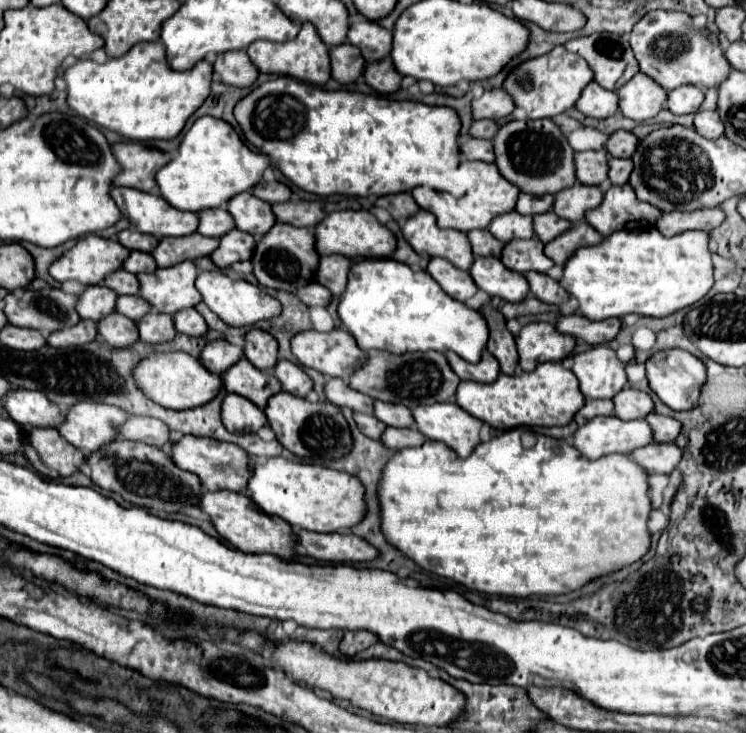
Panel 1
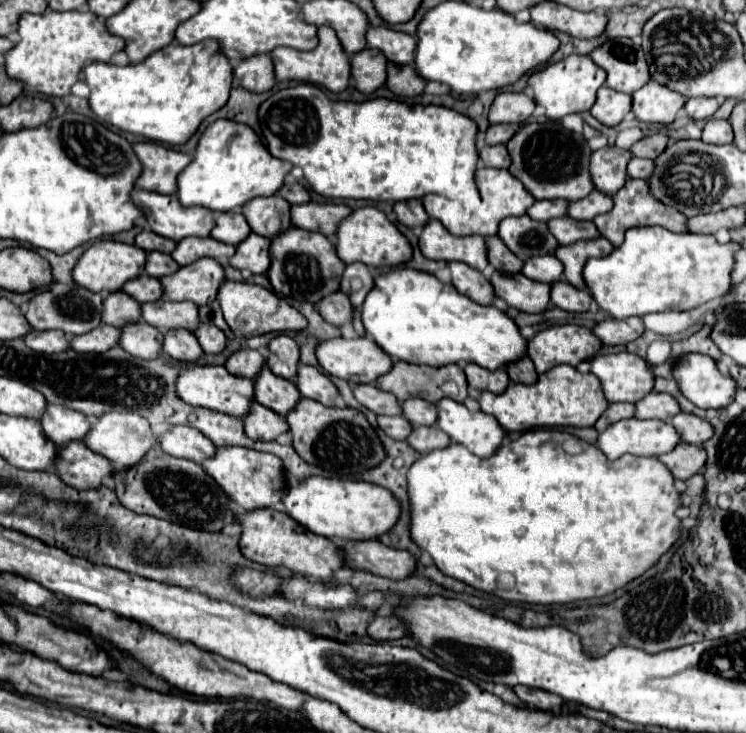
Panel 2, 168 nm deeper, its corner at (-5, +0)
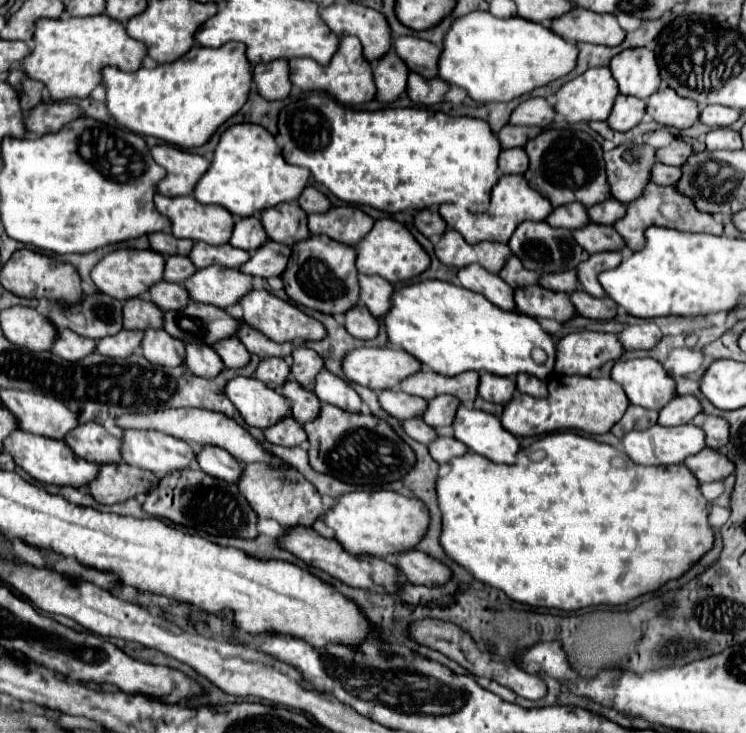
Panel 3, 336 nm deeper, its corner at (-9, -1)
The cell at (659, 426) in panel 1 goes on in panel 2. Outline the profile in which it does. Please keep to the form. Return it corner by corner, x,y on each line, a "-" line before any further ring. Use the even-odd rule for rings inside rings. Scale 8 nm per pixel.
678,413
676,417
672,417
672,425
678,429
684,443
702,445
712,437
712,425
692,413

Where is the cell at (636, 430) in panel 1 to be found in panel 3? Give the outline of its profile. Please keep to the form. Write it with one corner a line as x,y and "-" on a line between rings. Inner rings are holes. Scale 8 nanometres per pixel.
654,424
646,430
628,432
620,442
622,442
622,450
628,454
628,458
634,464
644,464
644,466
648,466
648,464
654,464
654,466
680,464
680,462
684,462
686,456
692,456
706,446
704,432
700,432
700,428
696,428
694,424
682,424
682,426
672,426
672,428

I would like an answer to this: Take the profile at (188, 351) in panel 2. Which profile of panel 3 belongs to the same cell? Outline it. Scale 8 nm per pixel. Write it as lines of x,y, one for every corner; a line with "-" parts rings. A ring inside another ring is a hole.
186,342
184,364
192,374
204,378
212,378
224,368
220,356
216,356
212,346
208,348
208,344
196,344
196,342

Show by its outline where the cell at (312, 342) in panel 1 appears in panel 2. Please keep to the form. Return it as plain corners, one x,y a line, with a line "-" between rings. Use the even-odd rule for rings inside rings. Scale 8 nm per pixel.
370,337
330,339
316,347
316,355
318,355
318,363
328,375
350,381
350,383
374,383
380,375
388,373
394,363
392,357
386,351
380,351
380,347
376,347
376,343
372,343

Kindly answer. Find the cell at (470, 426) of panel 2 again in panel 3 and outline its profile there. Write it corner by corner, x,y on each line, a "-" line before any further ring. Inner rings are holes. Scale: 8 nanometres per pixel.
458,406
454,422
454,438
464,442
470,452
476,452
492,462
512,464
514,454
518,452
518,440
502,428
500,420
494,414

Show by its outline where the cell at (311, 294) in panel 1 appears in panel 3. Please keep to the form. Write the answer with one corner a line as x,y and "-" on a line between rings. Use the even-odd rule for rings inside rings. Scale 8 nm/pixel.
356,304
344,314
344,328
352,336
370,340
378,334
378,320
368,312
368,308
364,308
362,304

